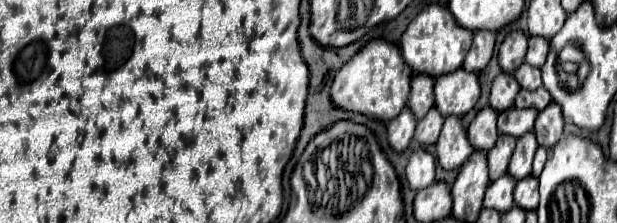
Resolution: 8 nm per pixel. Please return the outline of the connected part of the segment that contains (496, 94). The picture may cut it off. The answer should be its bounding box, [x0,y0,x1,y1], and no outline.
[489,72,519,112]

